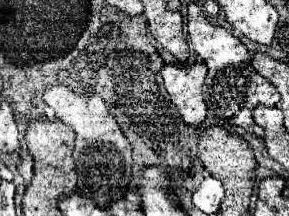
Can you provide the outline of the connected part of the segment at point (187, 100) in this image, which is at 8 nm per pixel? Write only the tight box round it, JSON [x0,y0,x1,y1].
[162,65,206,125]

